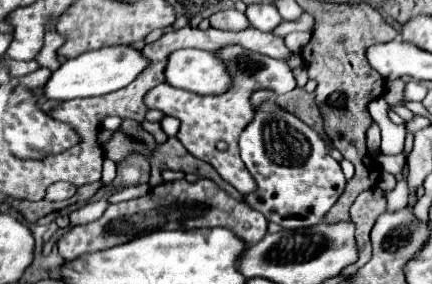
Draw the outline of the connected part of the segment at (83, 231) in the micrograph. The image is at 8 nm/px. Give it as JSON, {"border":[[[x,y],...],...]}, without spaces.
{"border":[[[181,179],[181,181],[161,183],[139,199],[109,205],[109,209],[103,213],[101,219],[87,223],[87,225],[69,227],[67,233],[57,241],[57,247],[63,259],[73,261],[75,257],[83,253],[109,249],[109,247],[127,243],[151,231],[199,229],[199,227],[225,227],[233,231],[243,243],[253,245],[261,241],[263,235],[267,233],[267,219],[255,209],[251,209],[247,203],[239,203],[233,197],[229,197],[223,189],[219,189],[209,179],[199,179],[197,183],[189,183]]]}

